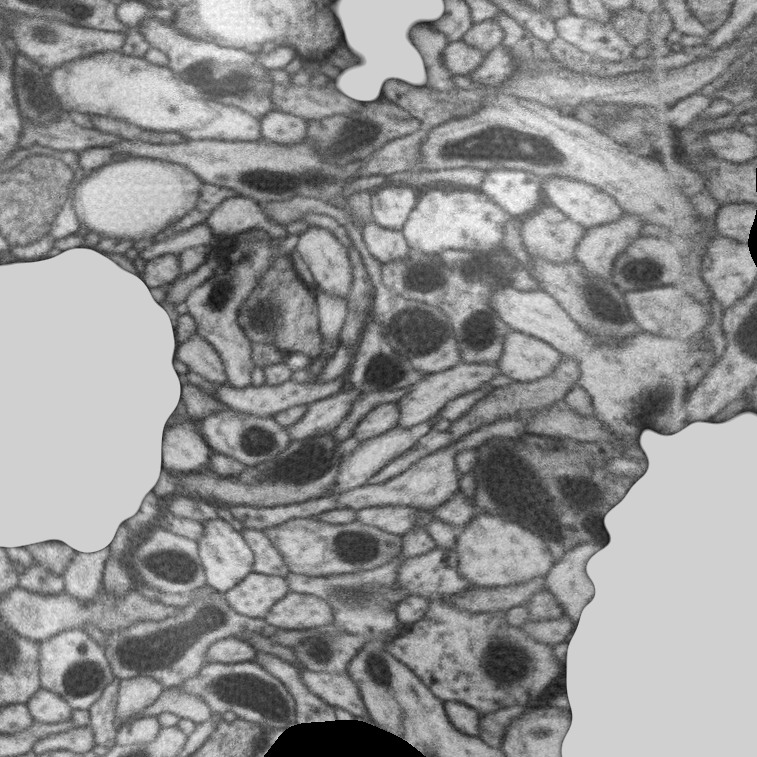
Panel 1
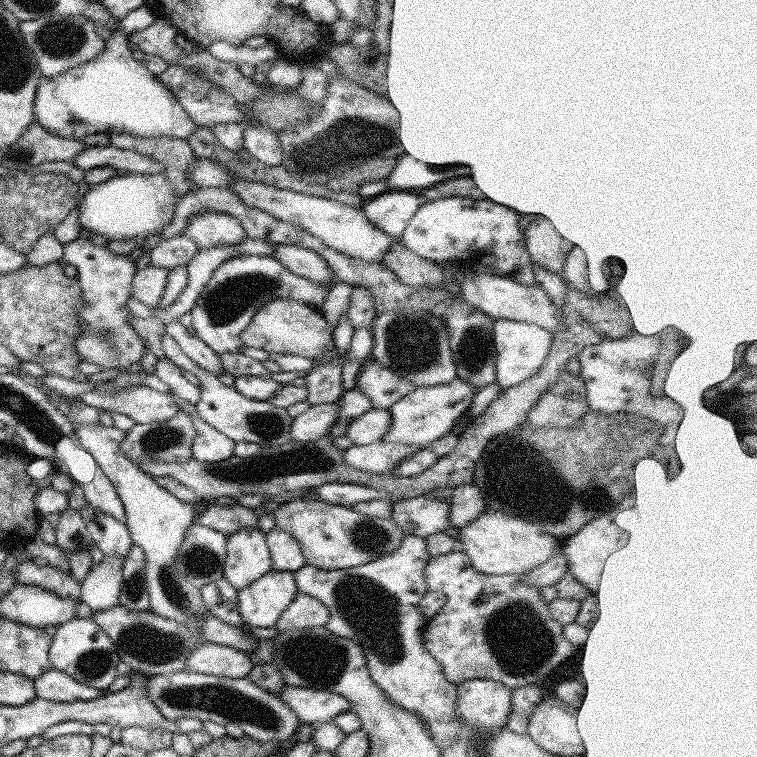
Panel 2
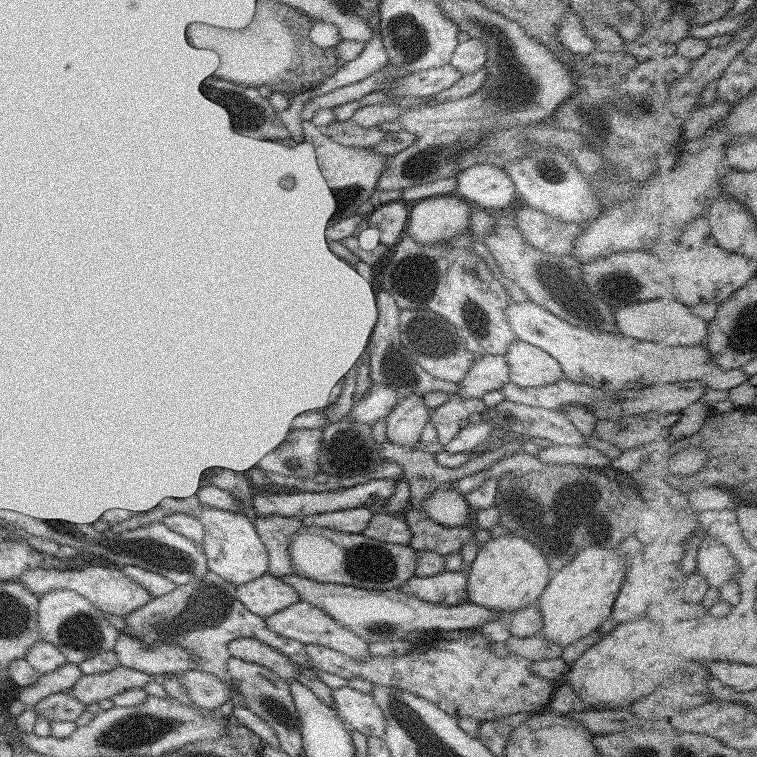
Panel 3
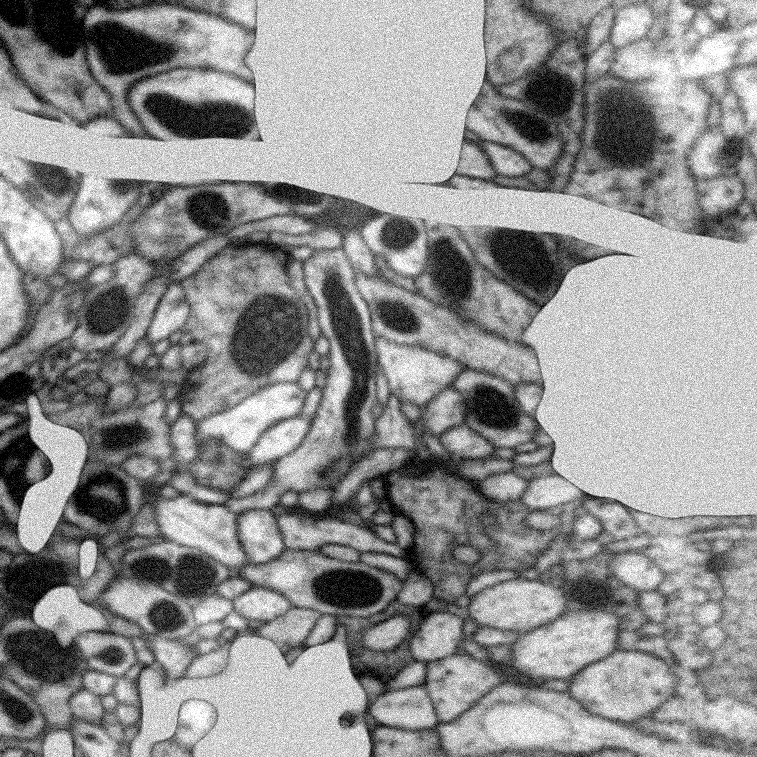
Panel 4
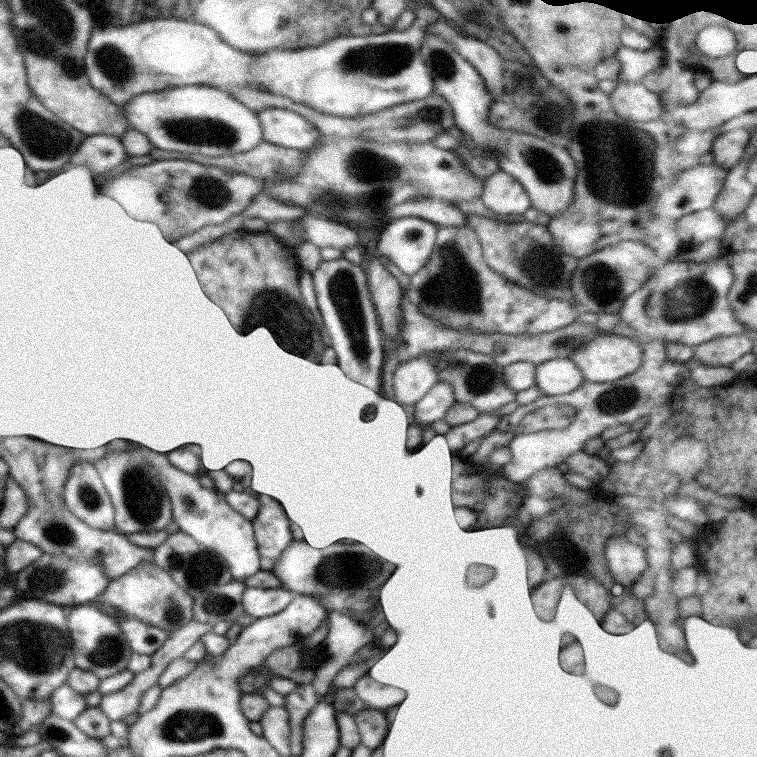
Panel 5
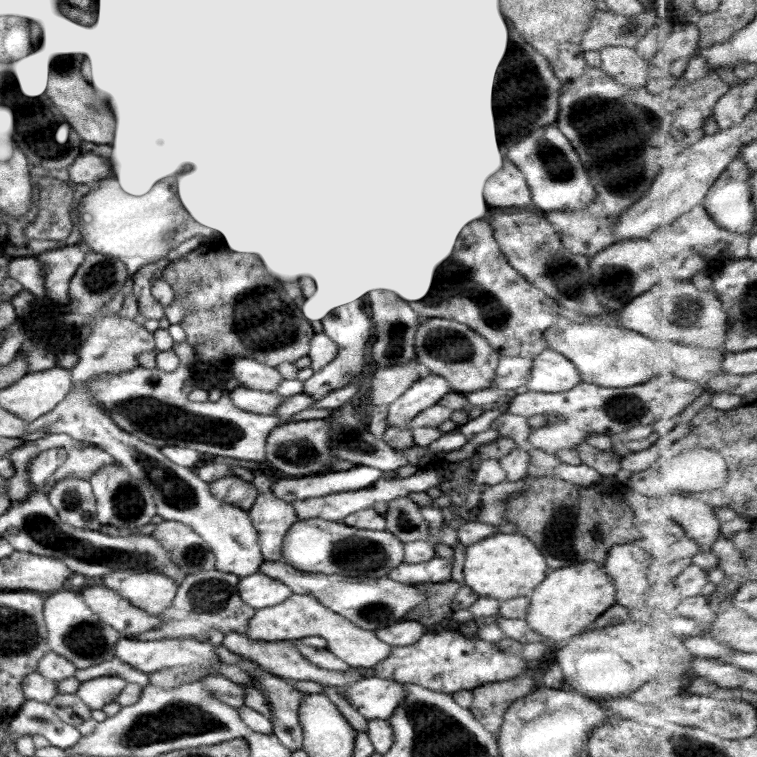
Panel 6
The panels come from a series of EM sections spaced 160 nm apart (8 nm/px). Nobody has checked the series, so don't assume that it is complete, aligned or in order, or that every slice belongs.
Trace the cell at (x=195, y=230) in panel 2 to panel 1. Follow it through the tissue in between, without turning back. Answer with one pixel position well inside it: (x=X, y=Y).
(x=237, y=215)

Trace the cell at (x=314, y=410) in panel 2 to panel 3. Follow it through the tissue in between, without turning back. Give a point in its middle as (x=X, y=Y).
(x=380, y=401)

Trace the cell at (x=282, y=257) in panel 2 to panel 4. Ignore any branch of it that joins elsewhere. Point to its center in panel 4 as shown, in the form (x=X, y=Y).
(x=347, y=420)

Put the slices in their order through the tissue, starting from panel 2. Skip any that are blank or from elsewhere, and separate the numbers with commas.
2, 1, 3, 6, 5, 4

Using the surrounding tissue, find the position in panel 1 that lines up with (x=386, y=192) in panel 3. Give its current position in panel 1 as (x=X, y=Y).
(x=395, y=176)

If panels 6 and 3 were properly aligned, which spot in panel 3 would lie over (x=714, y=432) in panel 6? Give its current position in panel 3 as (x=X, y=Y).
(x=708, y=427)

